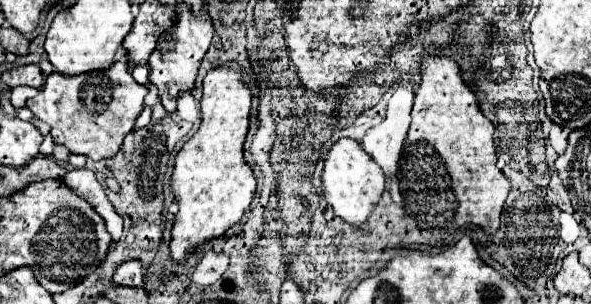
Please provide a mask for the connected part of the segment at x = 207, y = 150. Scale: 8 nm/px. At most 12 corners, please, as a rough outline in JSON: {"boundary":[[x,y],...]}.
{"boundary":[[238,62],[204,76],[202,126],[176,156],[172,260],[238,224],[252,92]]}

